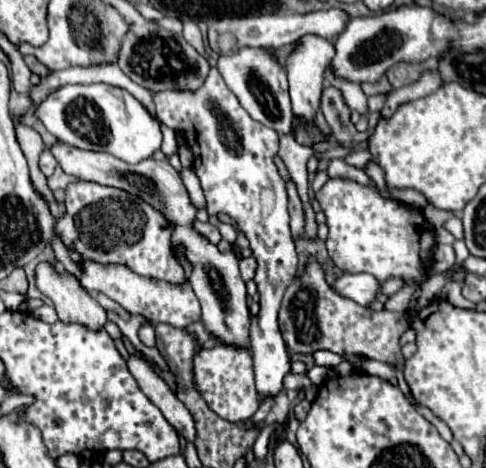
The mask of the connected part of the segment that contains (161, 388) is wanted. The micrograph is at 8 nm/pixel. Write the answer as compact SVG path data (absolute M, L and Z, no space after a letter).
M130 355L128 369L140 389L150 397L150 401L162 411L166 421L174 427L174 431L184 437L186 441L196 441L196 423L192 413L184 407L184 403L172 393L172 389L166 385L166 381L156 373L156 369L138 355Z

